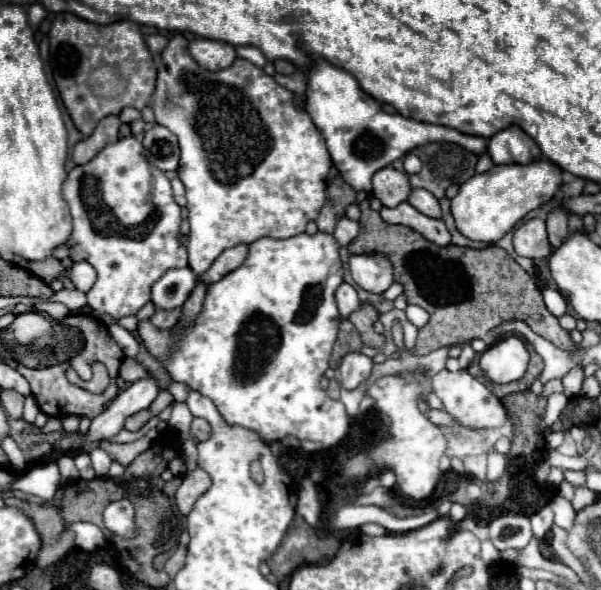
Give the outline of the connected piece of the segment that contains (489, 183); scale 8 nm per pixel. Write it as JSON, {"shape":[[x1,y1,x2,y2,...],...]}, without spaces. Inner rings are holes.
{"shape":[[544,157,534,159,526,165,494,165,490,171,470,177,452,199,452,215,456,219,456,227,464,237,492,245,530,211,538,209,542,203,548,203,556,195,560,183,562,169]]}

